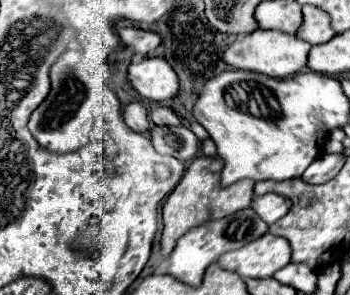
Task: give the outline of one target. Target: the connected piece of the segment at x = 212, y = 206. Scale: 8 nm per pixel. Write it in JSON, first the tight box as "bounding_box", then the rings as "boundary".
{"bounding_box":[161,157,253,257],"boundary":[[[197,157],[185,171],[183,179],[179,185],[171,191],[167,201],[163,203],[161,211],[161,221],[163,221],[163,231],[161,231],[161,255],[169,257],[173,251],[177,239],[185,235],[189,229],[203,225],[211,219],[223,219],[227,215],[233,215],[235,211],[241,211],[245,207],[251,207],[253,201],[253,181],[237,181],[237,185],[231,185],[229,189],[221,189],[219,183],[221,175],[221,161],[211,159],[211,157]]]}

